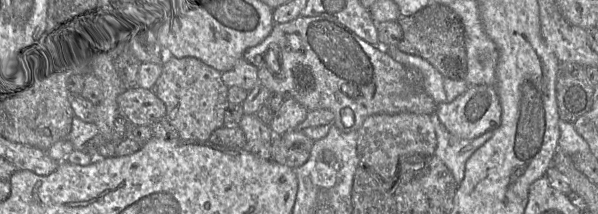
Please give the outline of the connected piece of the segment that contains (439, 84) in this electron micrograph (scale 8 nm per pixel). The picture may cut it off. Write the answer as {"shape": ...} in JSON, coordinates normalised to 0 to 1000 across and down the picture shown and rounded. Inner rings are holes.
{"shape":[[[644,220],[642,234],[664,290],[677,313],[699,322],[707,350],[711,430],[714,430],[732,491],[747,477],[742,416],[742,360],[714,280],[672,243],[666,220]]]}

